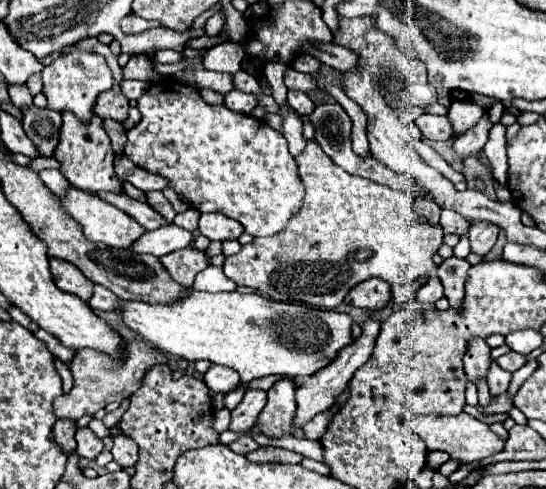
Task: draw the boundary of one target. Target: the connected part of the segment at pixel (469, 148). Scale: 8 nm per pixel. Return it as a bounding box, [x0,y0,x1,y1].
[454,110,494,158]

